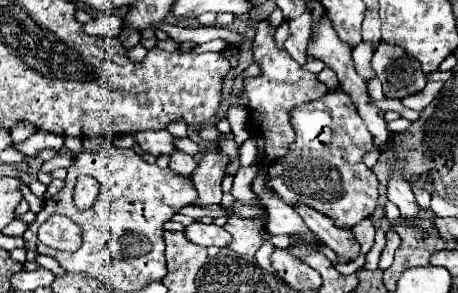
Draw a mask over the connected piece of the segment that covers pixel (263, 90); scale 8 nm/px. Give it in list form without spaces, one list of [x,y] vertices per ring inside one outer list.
[[[269,22],[257,24],[257,34],[253,40],[253,52],[255,52],[255,62],[259,62],[259,66],[261,66],[261,74],[255,78],[243,80],[243,84],[245,84],[243,94],[249,100],[249,106],[247,106],[249,108],[249,132],[257,140],[259,156],[257,156],[257,162],[253,166],[237,170],[231,194],[237,202],[249,204],[249,206],[257,204],[255,202],[257,196],[251,190],[251,180],[257,174],[257,164],[273,162],[281,156],[287,156],[291,150],[291,144],[295,140],[295,130],[291,126],[291,110],[299,104],[321,100],[329,92],[327,86],[317,80],[315,74],[301,70],[301,66],[287,52],[283,52],[275,46],[273,34],[275,34],[275,30],[269,26]]]

